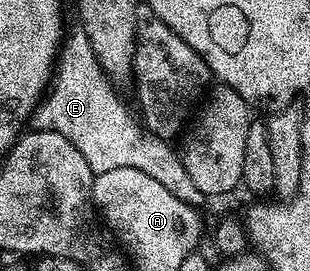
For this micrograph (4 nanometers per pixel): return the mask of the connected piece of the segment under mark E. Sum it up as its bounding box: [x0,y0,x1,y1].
[29,29,205,208]

